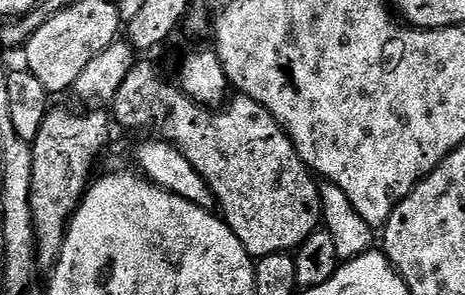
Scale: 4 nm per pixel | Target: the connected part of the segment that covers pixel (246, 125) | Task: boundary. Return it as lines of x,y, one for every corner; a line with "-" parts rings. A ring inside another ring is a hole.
139,60
125,78
125,84
117,88
117,96
114,102
110,103
109,110
114,121
118,125
120,122
127,130
159,126
163,133
160,135
174,144
181,156
185,156
185,160
189,160
189,164
207,181
211,194
215,197
218,213
237,236
237,240
241,240
252,259
294,252
302,242
309,240
314,230
320,229
323,220
319,199
320,183
295,151
290,136
283,131
283,125
265,107
257,104
257,100
235,96
215,109
198,106
178,85
170,86
159,75
159,70
153,63

